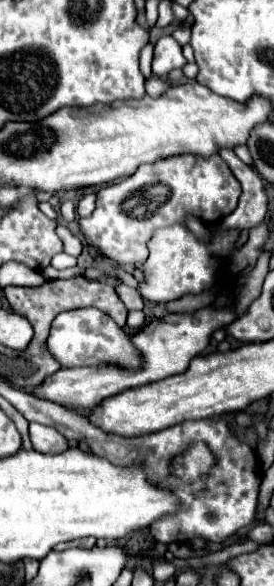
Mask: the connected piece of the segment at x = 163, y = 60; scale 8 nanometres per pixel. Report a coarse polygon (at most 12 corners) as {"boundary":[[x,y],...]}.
{"boundary":[[160,37],[154,45],[154,75],[182,69],[186,59],[176,39]]}

